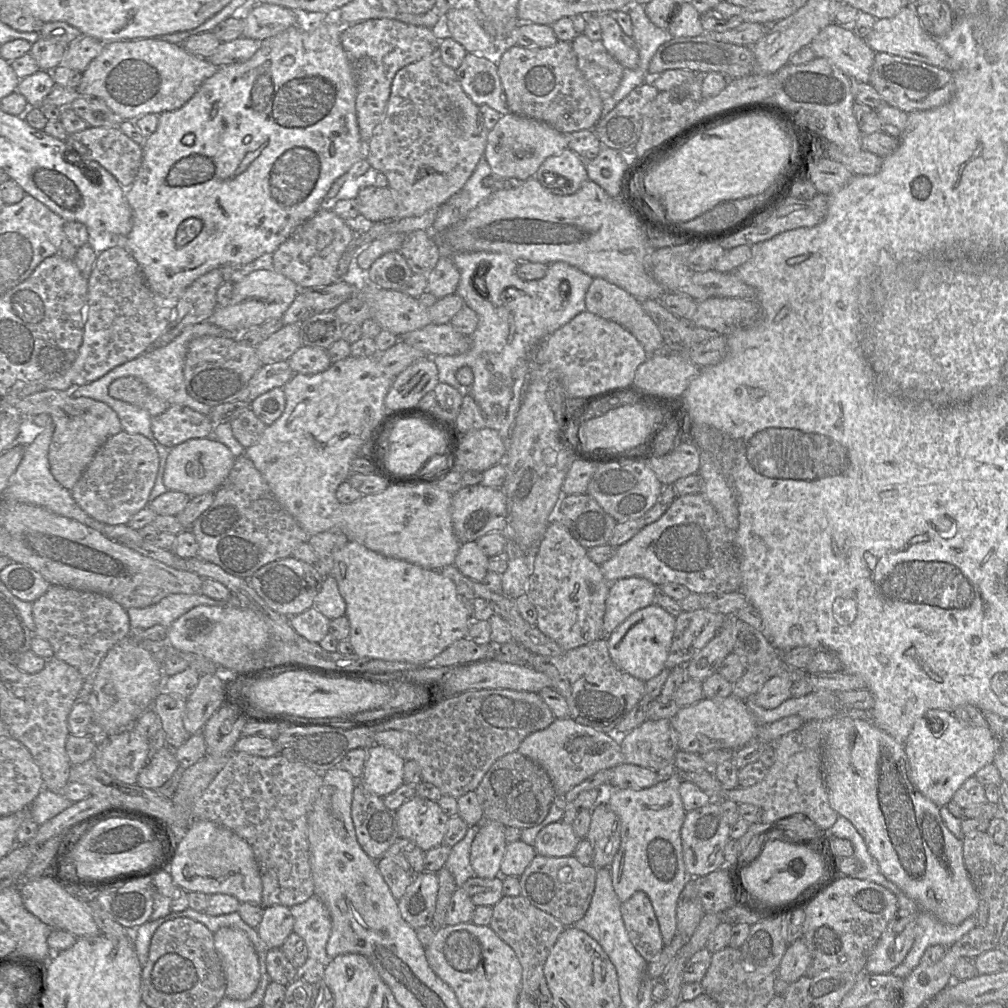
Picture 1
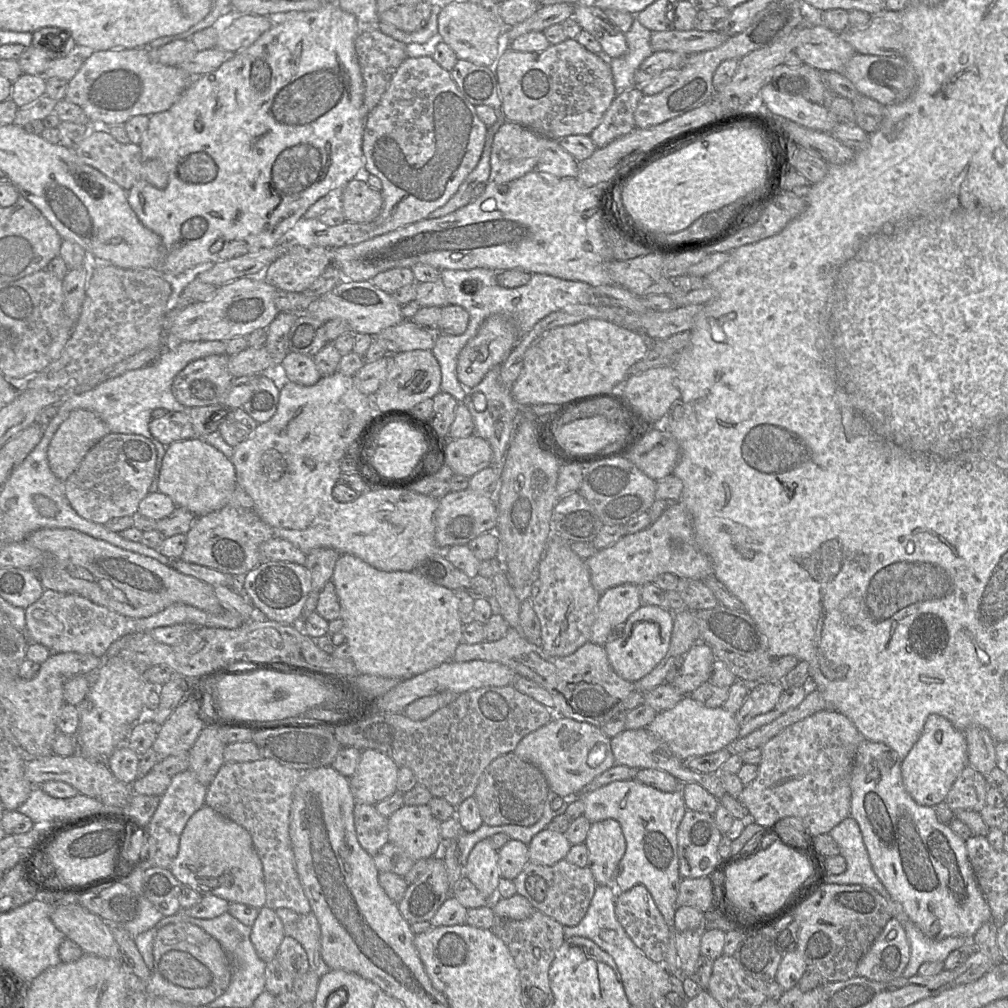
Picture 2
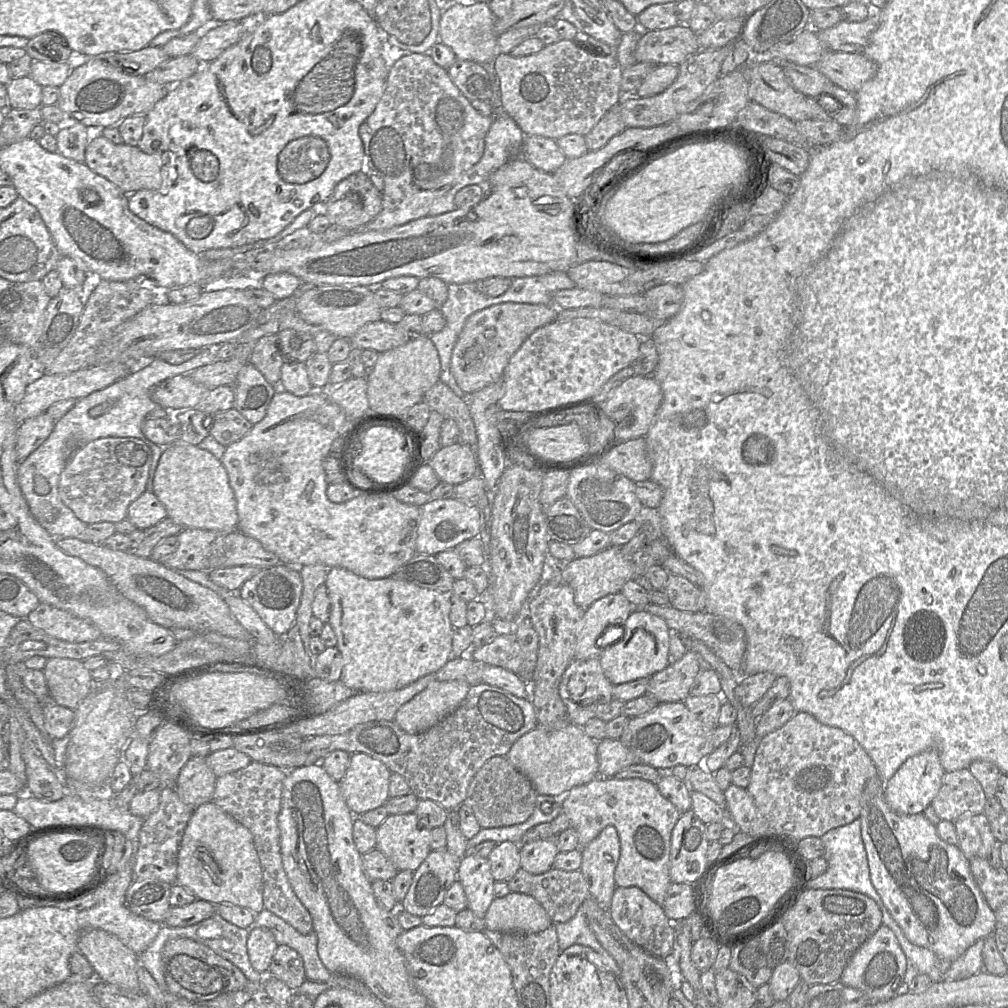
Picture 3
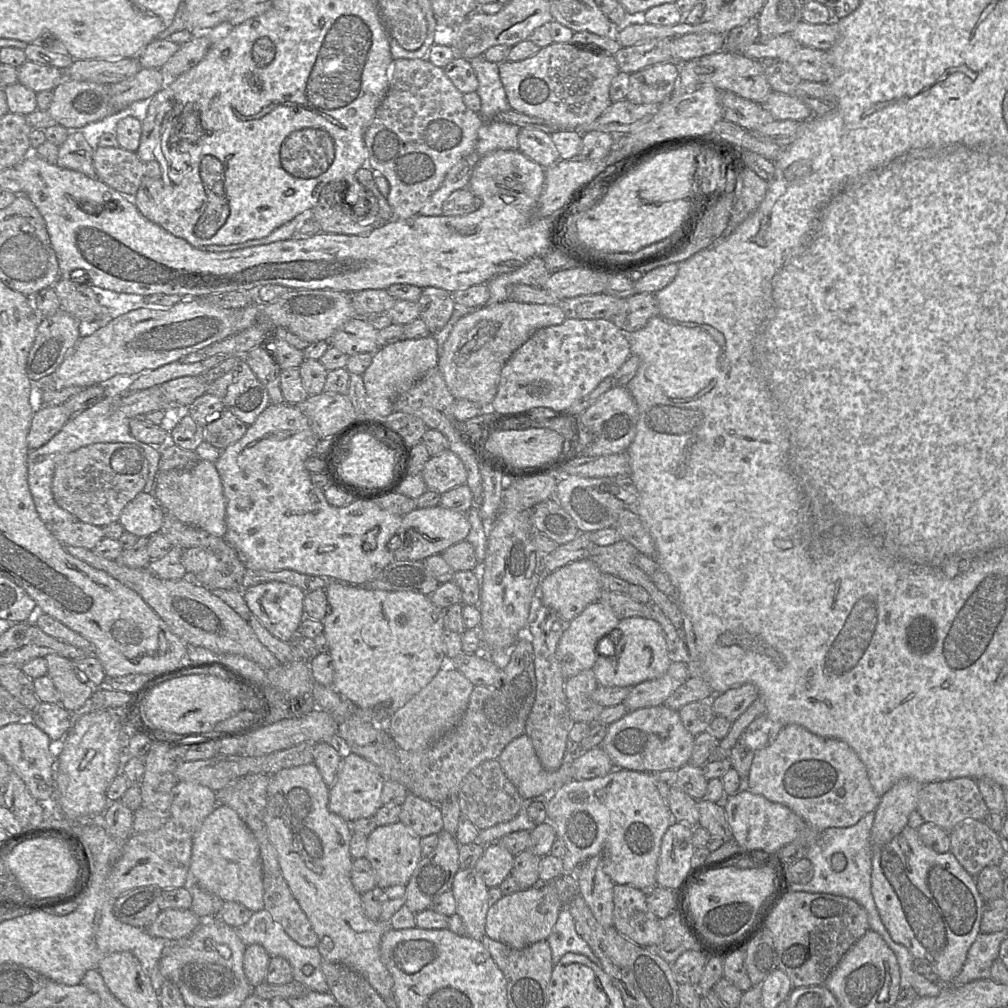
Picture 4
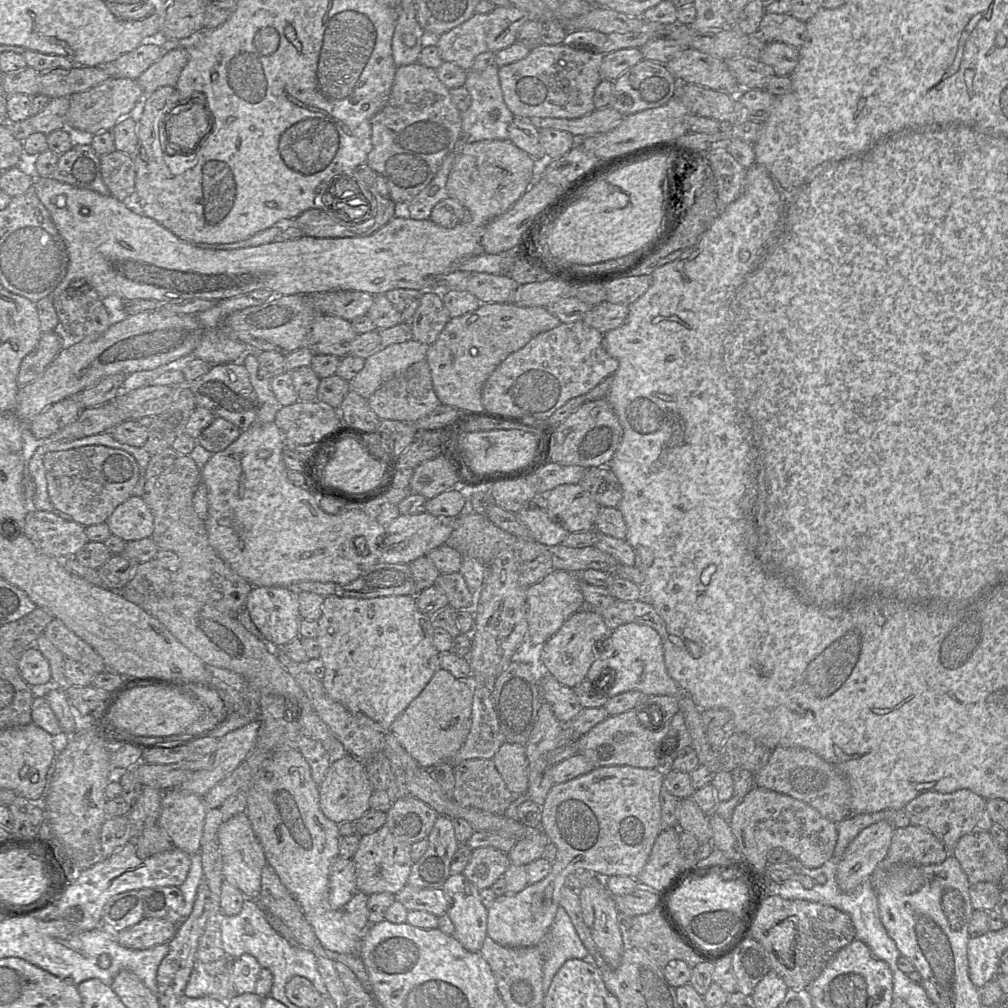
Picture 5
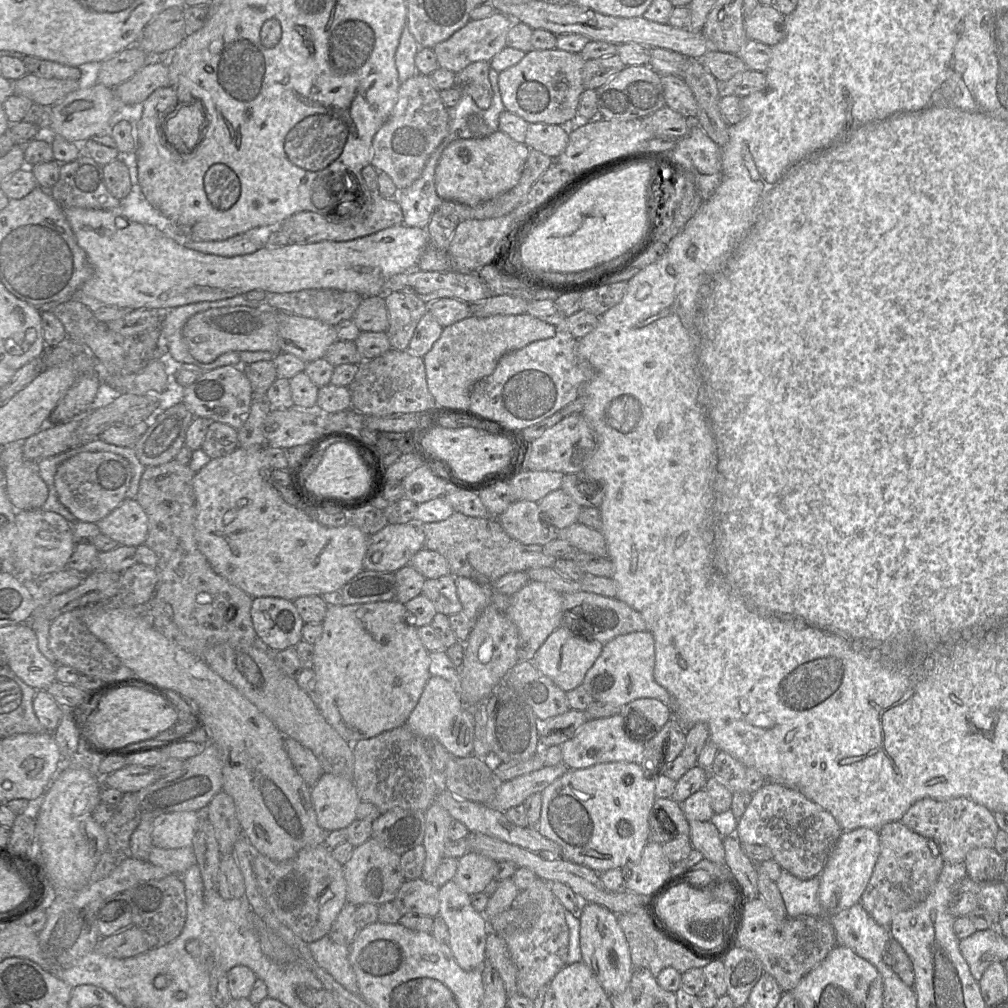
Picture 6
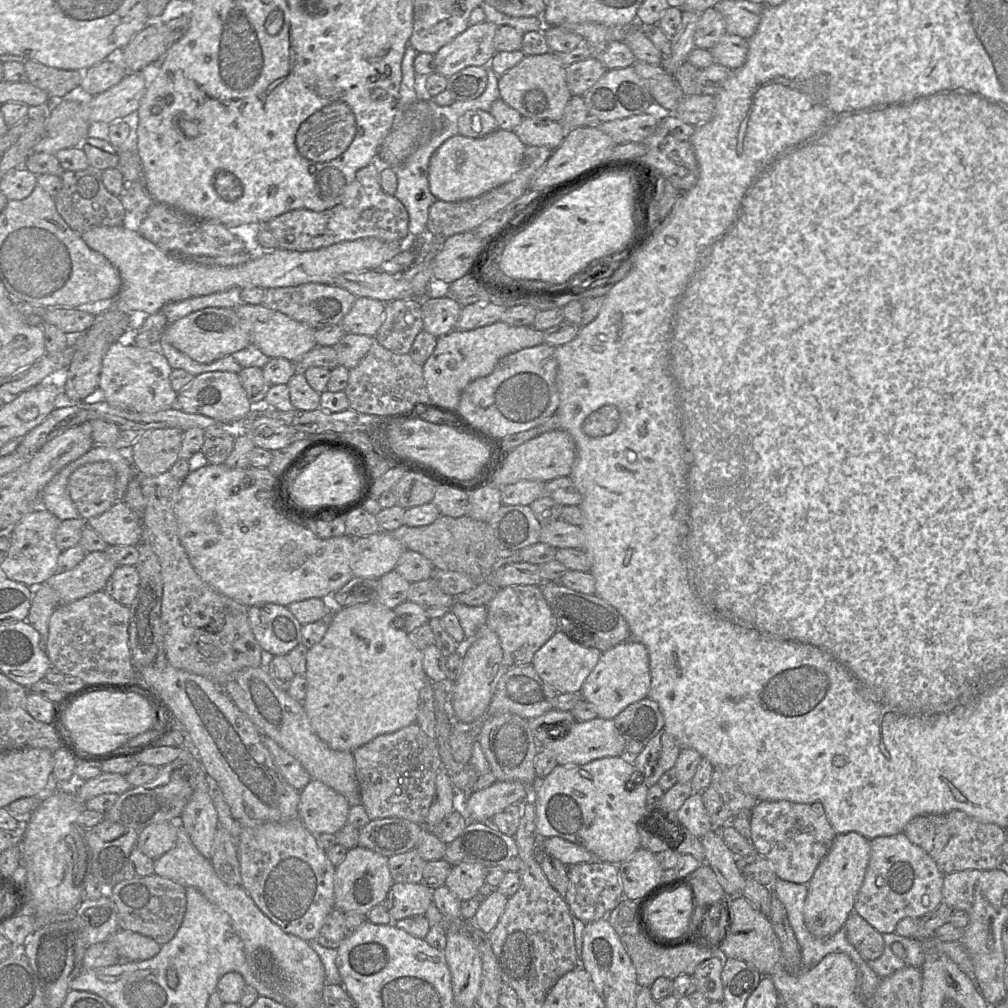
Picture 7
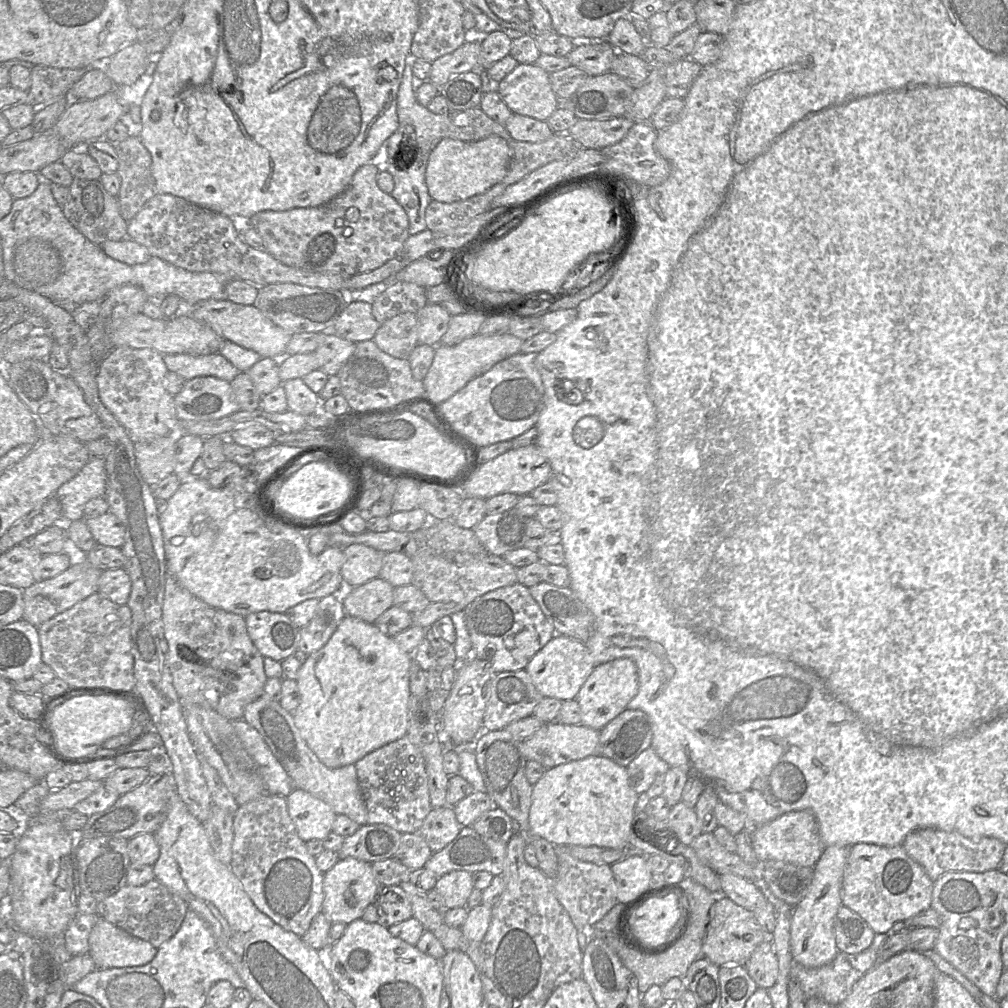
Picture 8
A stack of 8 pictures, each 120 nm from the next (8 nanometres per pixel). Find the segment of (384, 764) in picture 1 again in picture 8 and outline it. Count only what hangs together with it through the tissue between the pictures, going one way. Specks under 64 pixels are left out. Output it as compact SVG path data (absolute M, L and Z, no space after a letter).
M293 789L286 796L288 814L295 826L299 838L307 842L311 839L323 840L332 831L332 825L336 817L336 813L324 801L314 797L307 791L301 789Z

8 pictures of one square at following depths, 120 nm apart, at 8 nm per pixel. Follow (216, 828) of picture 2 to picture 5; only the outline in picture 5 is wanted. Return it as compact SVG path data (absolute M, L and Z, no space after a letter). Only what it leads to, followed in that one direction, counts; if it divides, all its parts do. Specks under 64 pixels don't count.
M237 814L222 823L217 838L223 862L223 881L238 888L247 900L257 900L261 892L262 870L267 861L246 814Z

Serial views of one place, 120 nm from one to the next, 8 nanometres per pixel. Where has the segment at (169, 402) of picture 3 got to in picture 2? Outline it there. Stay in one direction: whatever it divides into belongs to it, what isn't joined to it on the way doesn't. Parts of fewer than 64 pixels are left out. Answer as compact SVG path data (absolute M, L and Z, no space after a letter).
M227 354L210 355L190 362L173 380L172 392L177 401L187 407L223 404L234 379L228 367L229 357Z

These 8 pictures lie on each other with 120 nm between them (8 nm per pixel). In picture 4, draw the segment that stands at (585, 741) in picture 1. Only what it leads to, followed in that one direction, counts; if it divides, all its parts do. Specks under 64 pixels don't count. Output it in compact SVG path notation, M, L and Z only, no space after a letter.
M524 733L507 744L496 760L523 799L539 795L553 797L556 790L574 780L571 777L572 759L567 757L567 750L562 765L555 771L547 771L542 767L531 739Z

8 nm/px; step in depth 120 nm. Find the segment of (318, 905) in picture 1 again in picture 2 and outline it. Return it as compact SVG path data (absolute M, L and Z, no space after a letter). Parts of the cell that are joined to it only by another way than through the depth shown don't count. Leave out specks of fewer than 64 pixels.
M287 908L275 911L283 923L285 936L297 940L306 951L309 970L320 978L330 972L331 969L321 955L321 929L314 913L299 914Z

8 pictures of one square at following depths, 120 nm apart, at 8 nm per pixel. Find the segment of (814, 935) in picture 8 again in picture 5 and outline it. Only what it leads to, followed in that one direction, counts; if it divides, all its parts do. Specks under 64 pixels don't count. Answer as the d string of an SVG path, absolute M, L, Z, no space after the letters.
M887 821L876 822L863 829L845 849L839 858L836 870L836 883L841 891L850 893L873 872L886 857L895 828Z

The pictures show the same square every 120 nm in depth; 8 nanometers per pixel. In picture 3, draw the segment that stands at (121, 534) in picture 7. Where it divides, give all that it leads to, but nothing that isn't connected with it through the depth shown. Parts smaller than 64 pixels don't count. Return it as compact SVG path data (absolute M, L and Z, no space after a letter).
M146 491L130 504L127 511L127 520L138 530L143 531L158 524L166 517L168 515L165 506L154 493Z

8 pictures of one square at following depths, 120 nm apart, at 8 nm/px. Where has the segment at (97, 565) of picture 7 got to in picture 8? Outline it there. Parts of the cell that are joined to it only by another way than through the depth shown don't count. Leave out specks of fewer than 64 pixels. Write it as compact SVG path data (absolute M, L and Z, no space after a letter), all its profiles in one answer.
M75 552L75 555L68 555L71 565L65 571L53 578L35 582L23 590L24 614L22 619L37 628L45 621L98 591L98 580L103 571L94 568L86 560L86 552Z

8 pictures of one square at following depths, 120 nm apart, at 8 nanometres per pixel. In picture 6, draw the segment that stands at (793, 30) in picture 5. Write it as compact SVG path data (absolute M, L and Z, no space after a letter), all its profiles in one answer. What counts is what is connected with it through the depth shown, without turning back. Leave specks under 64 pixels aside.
M760 3L745 17L745 30L749 39L775 45L785 36L785 16L774 4Z

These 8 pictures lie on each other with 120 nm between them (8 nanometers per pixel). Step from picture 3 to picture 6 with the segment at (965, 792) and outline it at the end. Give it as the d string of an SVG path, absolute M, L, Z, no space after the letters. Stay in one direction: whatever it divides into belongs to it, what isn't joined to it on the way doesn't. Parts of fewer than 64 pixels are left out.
M923 798L916 801L900 820L912 831L934 841L944 863L963 863L969 851L975 848L994 848L999 827L993 813L968 798L946 800Z

